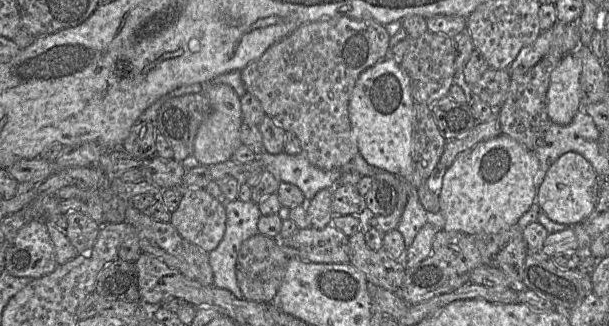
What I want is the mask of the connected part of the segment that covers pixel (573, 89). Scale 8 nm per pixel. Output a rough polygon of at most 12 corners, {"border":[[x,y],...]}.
{"border":[[567,53],[550,76],[547,114],[568,125],[580,110],[581,61]]}

